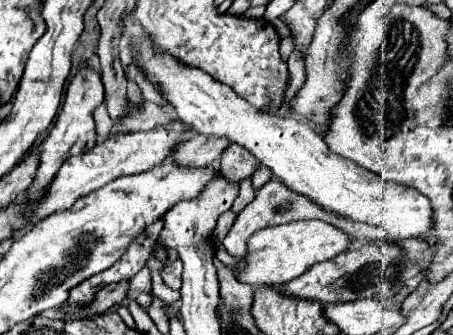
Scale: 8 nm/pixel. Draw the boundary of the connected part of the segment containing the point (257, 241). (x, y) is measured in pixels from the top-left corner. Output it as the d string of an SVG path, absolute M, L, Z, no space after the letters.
M320 219L292 221L292 223L284 223L276 227L266 227L254 233L252 239L248 241L248 255L246 255L248 265L240 271L238 281L248 283L252 287L260 283L282 285L296 279L304 271L308 271L314 263L328 261L340 255L350 245L352 245L352 237L348 237L348 233Z

